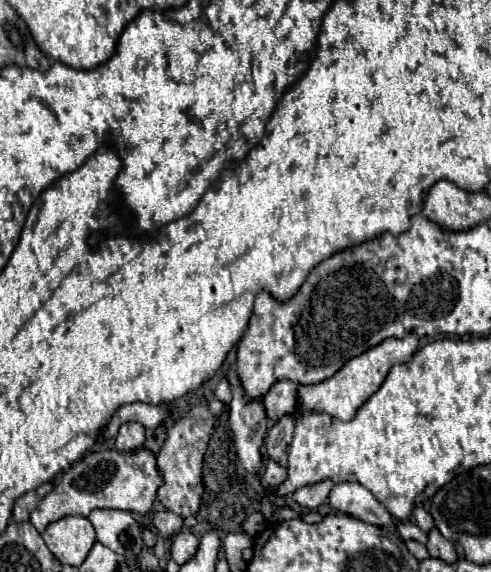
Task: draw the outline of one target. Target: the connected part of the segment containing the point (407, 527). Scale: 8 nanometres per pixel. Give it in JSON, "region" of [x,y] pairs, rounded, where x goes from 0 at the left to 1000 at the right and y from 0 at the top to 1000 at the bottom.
{"region":[[[819,911],[819,914],[811,914],[807,925],[811,925],[811,932],[815,932],[815,939],[819,939],[823,946],[843,942],[843,946],[868,949],[868,942],[872,942],[872,935],[868,935],[864,928],[855,928],[855,921],[851,921],[847,914],[839,914],[839,911]]]}

